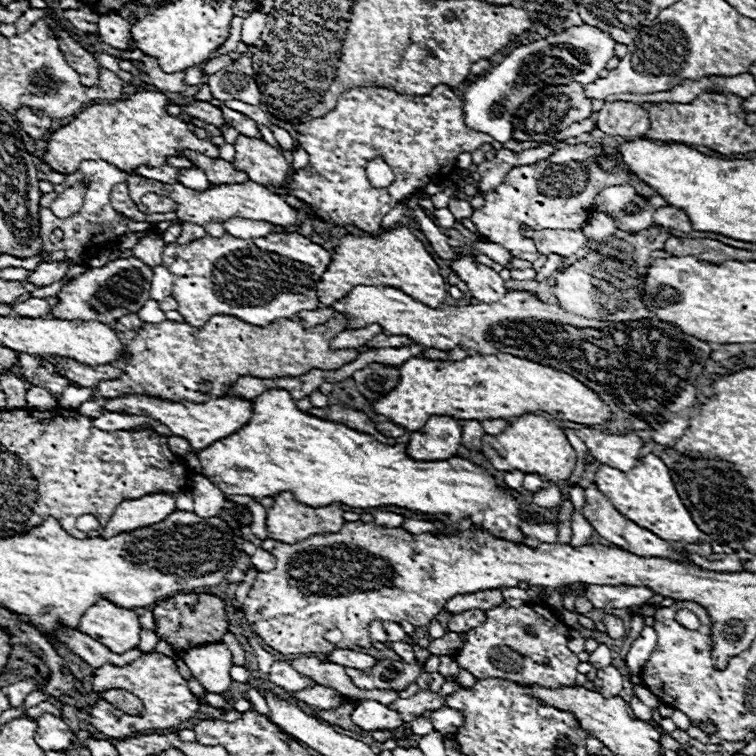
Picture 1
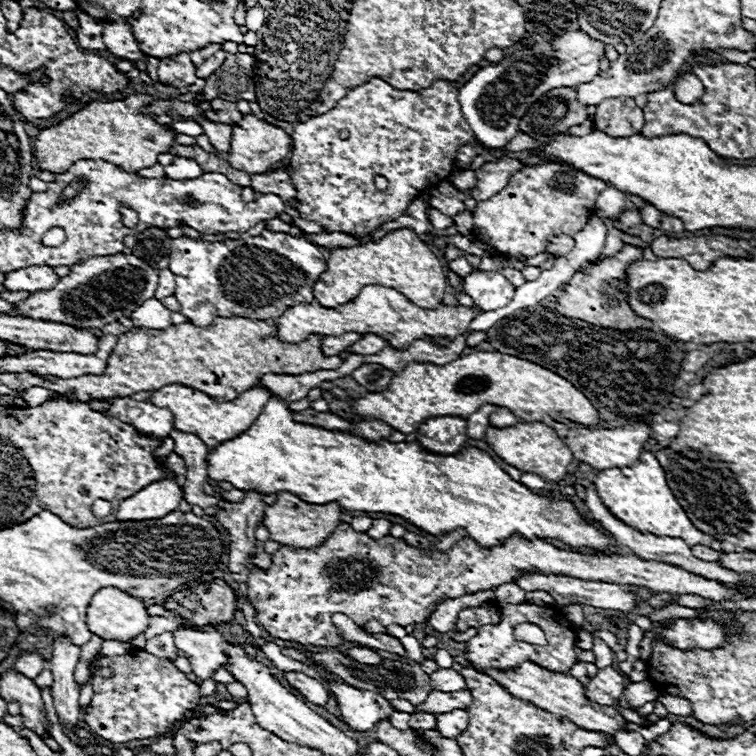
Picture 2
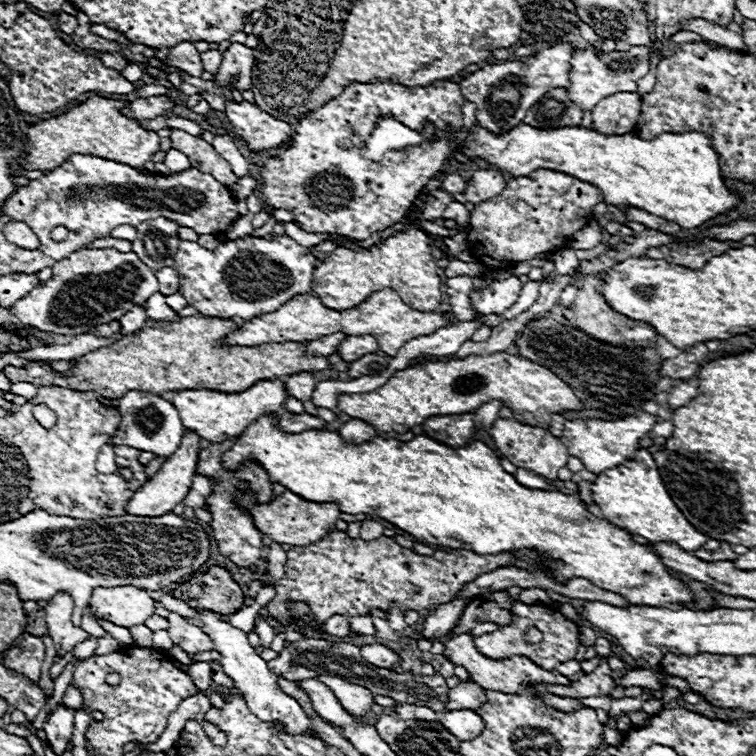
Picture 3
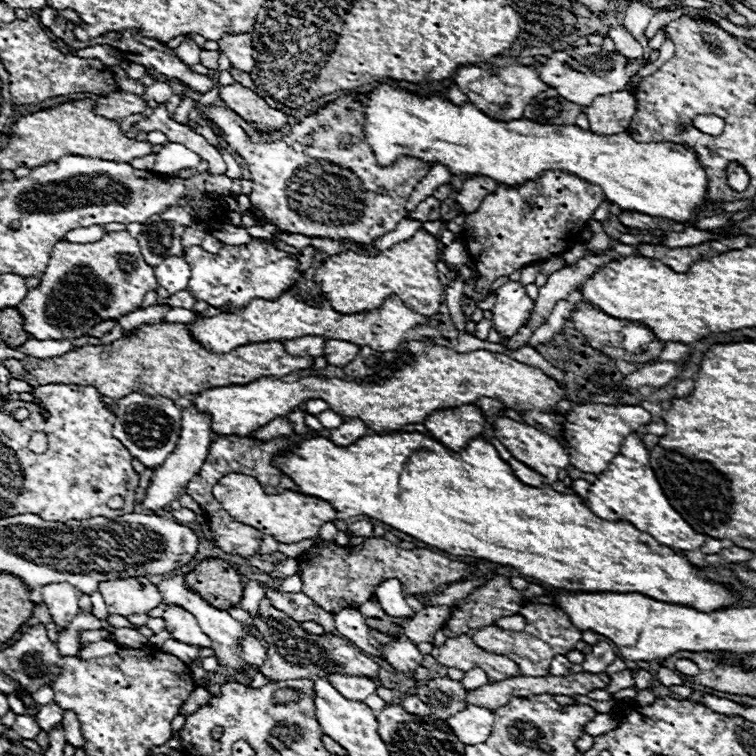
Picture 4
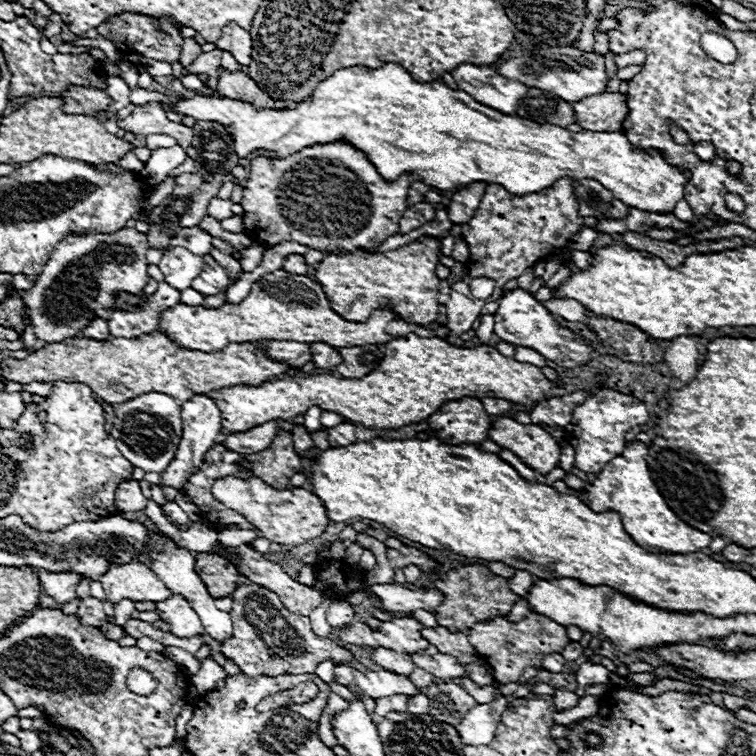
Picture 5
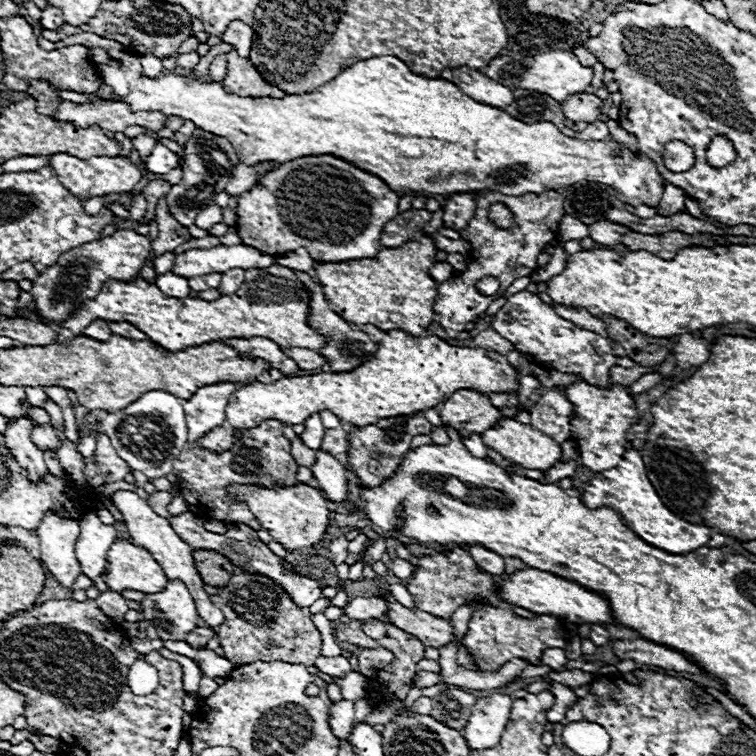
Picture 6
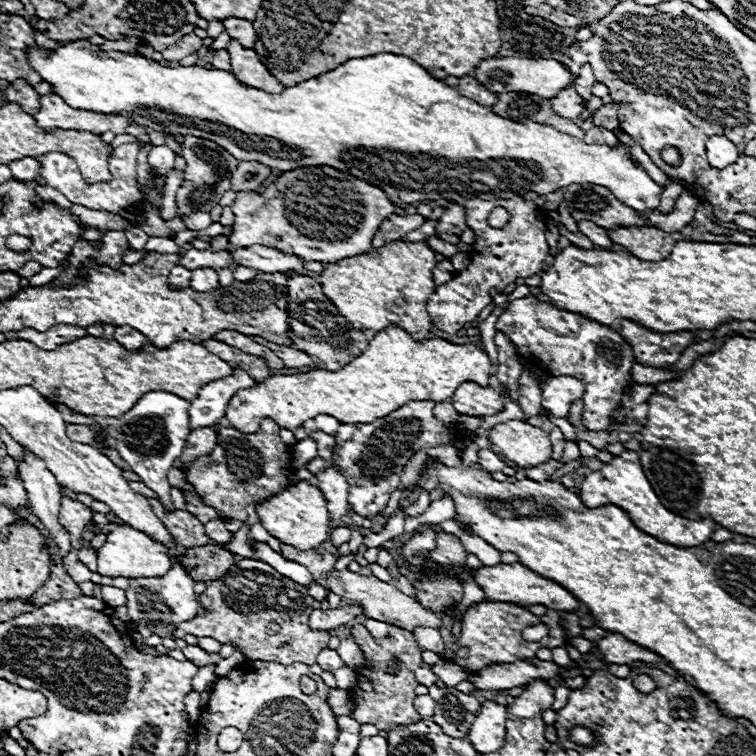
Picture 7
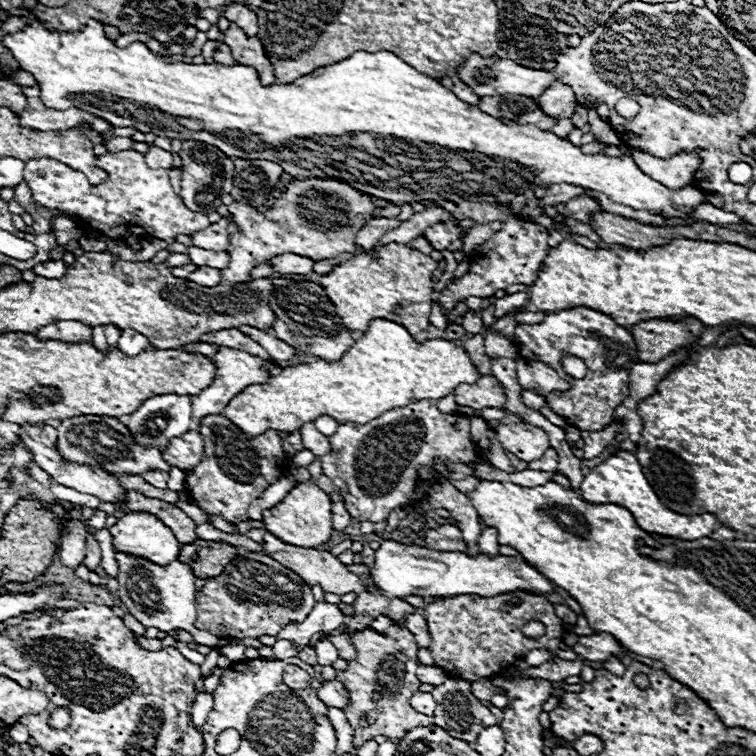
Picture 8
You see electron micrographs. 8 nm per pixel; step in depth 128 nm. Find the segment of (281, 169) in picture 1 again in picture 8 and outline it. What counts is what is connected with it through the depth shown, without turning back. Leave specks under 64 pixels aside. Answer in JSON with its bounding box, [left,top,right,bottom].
[224,24,276,86]

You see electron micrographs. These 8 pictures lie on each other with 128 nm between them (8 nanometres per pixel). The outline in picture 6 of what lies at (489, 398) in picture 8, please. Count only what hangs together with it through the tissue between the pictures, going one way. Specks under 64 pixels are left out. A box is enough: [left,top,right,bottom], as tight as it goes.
[440,390,502,436]

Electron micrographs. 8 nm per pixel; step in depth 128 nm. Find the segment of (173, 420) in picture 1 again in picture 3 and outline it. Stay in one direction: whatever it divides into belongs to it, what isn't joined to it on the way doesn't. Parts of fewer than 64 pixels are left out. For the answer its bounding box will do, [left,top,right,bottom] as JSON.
[170,380,288,442]

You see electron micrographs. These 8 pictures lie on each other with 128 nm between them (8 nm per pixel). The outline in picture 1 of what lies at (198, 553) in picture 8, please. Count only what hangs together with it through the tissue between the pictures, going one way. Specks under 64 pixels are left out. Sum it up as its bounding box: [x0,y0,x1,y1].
[154,594,228,654]

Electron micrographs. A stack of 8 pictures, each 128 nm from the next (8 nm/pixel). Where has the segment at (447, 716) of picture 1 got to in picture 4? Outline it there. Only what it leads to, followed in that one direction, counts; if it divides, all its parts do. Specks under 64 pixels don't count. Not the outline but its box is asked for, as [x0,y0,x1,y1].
[446,704,494,744]

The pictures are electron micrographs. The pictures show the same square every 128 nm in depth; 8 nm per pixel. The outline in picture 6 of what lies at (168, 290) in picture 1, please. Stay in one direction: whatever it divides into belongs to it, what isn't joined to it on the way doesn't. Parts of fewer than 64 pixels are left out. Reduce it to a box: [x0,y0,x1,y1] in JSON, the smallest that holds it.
[170,244,274,278]

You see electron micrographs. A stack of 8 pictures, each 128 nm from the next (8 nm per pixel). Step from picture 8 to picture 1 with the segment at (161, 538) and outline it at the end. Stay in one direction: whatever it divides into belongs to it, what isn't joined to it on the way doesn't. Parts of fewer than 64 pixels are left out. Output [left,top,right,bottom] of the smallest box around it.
[78,600,140,654]

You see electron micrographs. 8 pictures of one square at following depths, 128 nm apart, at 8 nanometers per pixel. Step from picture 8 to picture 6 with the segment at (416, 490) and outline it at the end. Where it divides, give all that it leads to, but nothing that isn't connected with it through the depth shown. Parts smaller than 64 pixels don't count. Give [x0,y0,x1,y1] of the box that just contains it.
[348,414,432,486]

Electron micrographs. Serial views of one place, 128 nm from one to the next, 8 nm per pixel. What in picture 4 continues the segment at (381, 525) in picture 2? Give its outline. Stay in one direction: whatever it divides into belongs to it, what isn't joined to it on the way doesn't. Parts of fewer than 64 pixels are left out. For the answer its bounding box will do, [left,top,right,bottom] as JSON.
[350,520,374,538]

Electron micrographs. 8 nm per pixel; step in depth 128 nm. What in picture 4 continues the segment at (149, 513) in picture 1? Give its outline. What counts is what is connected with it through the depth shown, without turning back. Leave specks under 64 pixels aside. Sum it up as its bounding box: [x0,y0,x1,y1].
[140,406,216,510]

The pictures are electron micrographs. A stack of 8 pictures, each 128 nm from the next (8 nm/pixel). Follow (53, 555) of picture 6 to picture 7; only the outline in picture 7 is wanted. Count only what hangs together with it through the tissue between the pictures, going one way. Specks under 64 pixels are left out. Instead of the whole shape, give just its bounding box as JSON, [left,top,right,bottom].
[18,446,72,560]

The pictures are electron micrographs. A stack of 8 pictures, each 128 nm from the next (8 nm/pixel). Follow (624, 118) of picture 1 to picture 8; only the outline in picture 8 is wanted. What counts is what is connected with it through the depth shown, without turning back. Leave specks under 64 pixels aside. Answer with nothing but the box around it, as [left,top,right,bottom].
[538,80,578,120]

